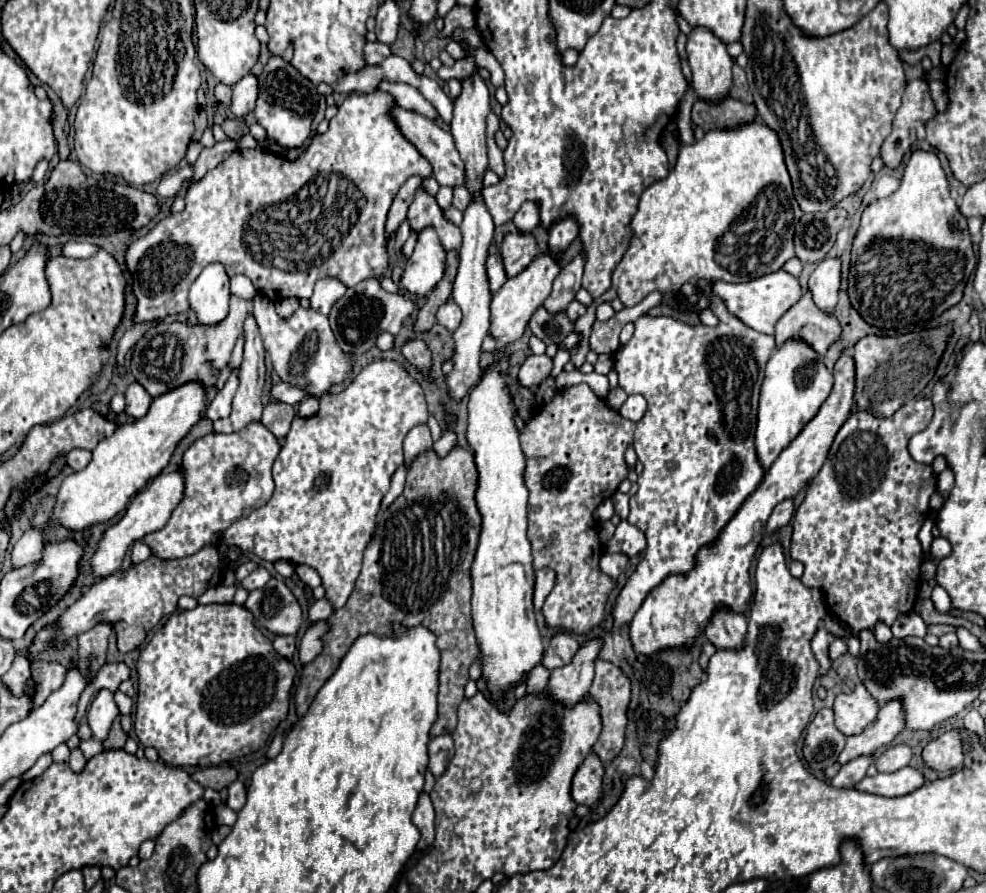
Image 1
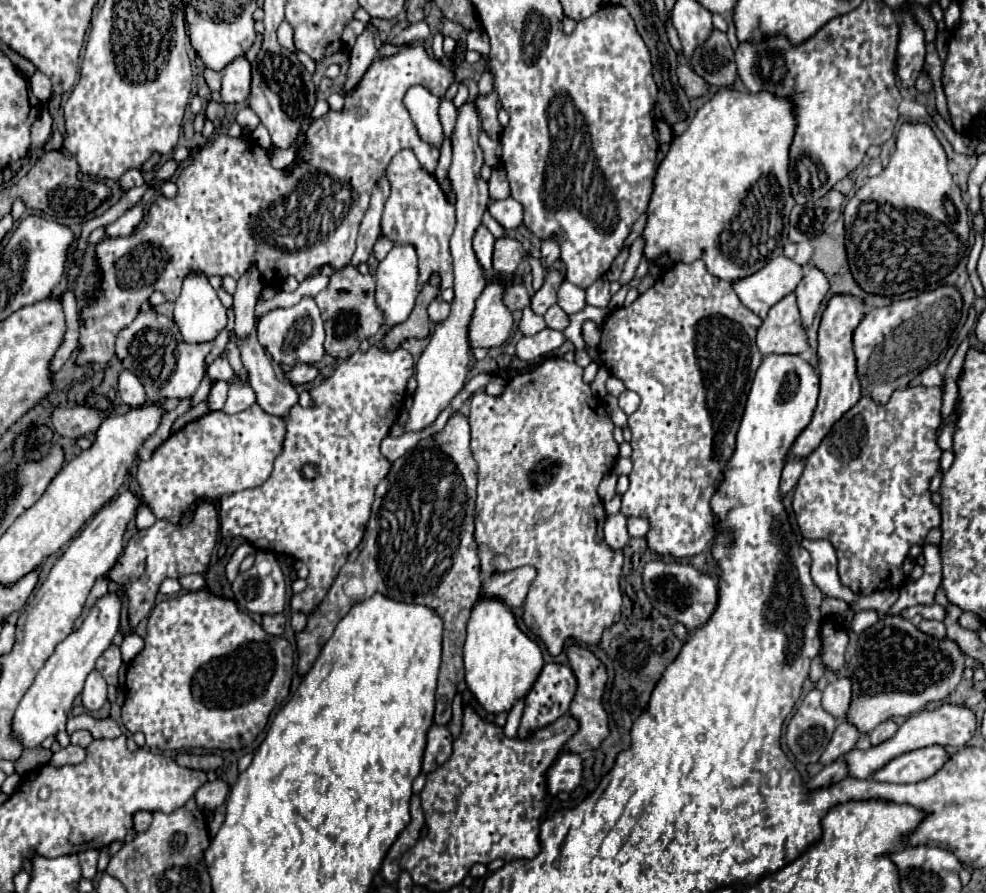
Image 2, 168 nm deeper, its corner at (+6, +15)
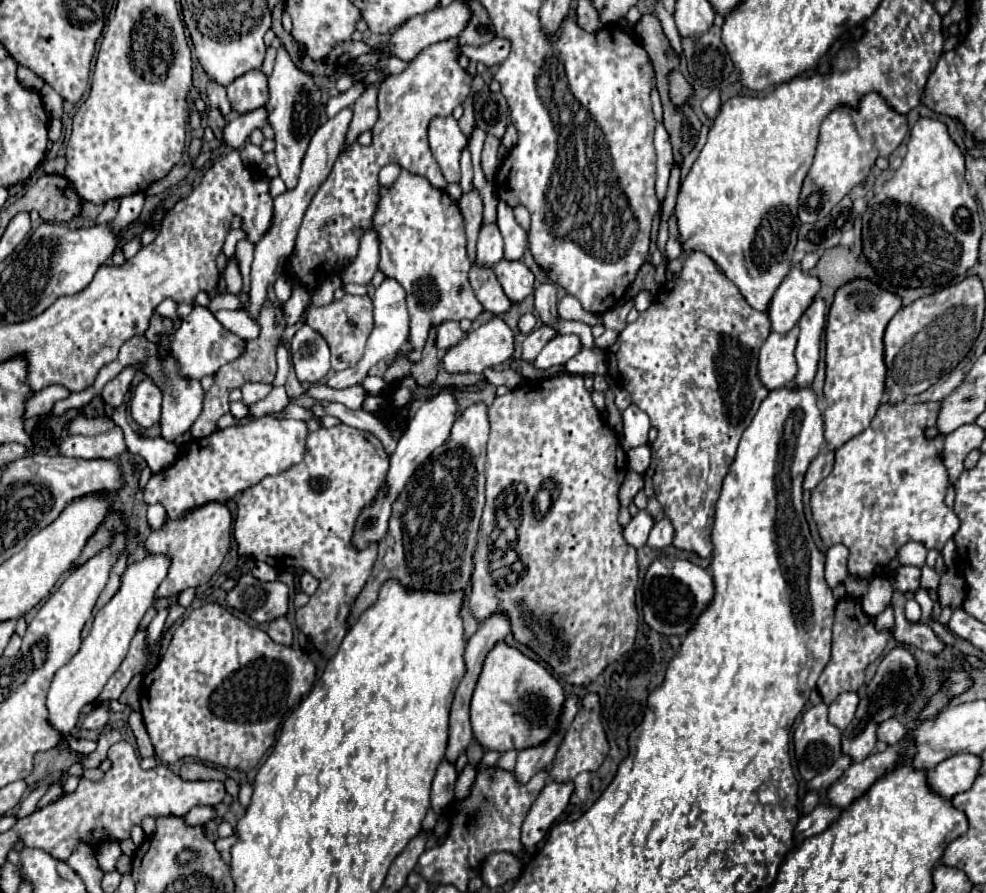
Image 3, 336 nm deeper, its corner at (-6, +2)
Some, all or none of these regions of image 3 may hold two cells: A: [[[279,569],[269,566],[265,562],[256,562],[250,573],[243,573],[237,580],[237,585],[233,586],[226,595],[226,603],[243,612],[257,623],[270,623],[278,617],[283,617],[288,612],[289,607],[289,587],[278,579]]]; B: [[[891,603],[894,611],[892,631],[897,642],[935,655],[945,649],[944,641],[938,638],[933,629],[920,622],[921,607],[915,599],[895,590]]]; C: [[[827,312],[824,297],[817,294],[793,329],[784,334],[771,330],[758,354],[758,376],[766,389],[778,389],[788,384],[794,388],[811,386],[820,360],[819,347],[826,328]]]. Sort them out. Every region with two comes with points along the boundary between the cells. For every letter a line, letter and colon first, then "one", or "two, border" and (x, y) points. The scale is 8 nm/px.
A: two, border (249, 573), (261, 581), (276, 580)
B: two, border (908, 598), (904, 603), (904, 616), (910, 621), (919, 622)
C: two, border (798, 324), (799, 331), (794, 349), (797, 370), (796, 375), (791, 381), (792, 383)

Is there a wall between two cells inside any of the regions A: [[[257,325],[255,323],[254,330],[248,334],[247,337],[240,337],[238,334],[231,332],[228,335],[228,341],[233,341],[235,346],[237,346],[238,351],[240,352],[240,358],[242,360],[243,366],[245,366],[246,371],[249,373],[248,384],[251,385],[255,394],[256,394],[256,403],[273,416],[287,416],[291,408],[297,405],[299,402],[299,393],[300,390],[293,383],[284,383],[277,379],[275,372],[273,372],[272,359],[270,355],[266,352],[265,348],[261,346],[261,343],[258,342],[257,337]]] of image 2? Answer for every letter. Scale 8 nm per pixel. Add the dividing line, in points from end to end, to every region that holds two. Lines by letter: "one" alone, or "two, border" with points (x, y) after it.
A: one

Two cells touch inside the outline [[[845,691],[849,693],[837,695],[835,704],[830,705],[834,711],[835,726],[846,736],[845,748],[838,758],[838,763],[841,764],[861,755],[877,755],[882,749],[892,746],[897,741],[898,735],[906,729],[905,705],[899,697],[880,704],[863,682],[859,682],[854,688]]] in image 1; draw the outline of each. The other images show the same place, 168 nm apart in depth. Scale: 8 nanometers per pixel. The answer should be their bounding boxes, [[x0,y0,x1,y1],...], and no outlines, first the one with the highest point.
[[830,682,882,737],[838,697,906,763]]

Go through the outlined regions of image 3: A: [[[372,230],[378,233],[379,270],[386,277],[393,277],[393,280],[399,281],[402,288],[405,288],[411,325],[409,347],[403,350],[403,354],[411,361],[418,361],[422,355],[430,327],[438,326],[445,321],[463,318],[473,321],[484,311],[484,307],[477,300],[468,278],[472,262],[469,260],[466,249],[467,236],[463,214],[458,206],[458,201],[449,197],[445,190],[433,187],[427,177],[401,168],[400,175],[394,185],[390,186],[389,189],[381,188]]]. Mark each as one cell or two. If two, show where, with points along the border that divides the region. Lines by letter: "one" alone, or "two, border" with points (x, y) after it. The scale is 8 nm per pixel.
A: one

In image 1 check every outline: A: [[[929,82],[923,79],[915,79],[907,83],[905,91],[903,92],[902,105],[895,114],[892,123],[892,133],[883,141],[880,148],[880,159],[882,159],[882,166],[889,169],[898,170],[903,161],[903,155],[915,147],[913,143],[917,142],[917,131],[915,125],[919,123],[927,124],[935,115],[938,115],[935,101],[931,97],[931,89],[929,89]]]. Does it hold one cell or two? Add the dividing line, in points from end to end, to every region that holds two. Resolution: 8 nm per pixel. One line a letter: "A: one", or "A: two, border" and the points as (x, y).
A: one

